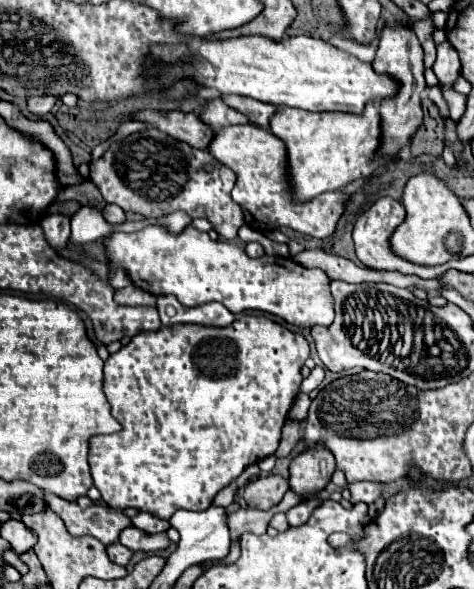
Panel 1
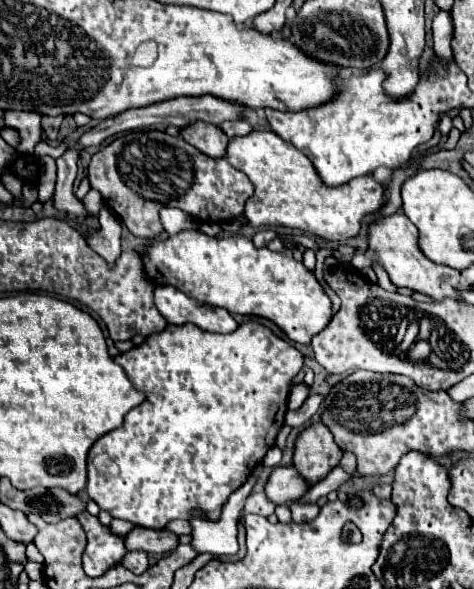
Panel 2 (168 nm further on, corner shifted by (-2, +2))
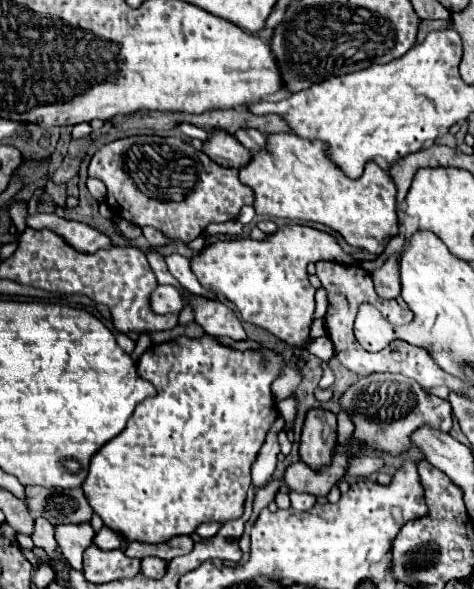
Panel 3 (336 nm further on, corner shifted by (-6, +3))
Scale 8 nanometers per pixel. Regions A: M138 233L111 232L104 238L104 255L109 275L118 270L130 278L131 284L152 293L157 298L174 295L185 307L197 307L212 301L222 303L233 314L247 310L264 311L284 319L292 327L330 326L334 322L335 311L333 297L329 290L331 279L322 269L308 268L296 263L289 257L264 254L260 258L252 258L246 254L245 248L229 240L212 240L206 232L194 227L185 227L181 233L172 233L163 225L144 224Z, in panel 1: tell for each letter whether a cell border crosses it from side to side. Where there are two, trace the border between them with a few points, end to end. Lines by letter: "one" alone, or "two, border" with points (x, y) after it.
A: one

